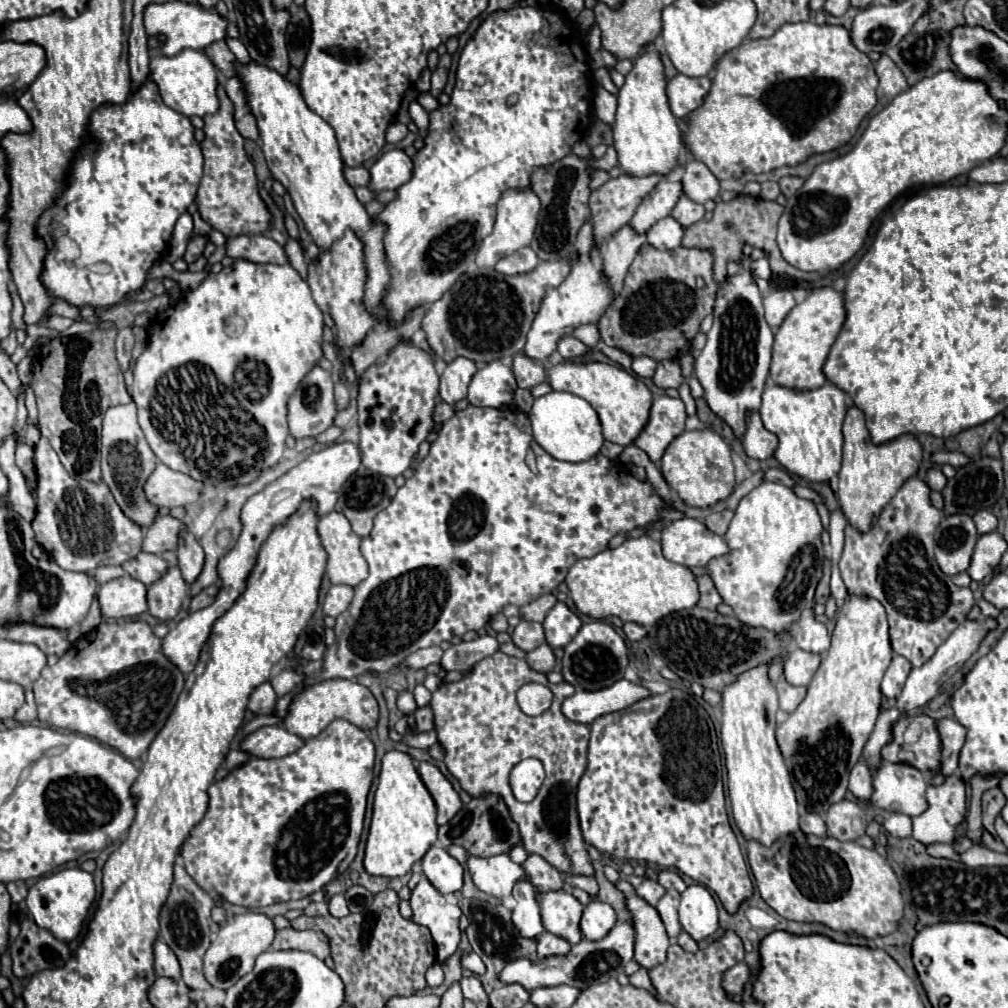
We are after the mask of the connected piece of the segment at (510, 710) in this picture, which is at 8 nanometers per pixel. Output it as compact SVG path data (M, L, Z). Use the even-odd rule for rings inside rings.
M495 652L467 670L459 682L443 682L433 692L431 710L435 714L439 744L445 750L443 762L459 780L461 788L471 798L499 794L513 822L519 826L521 844L529 854L539 854L565 876L595 876L577 816L577 784L587 768L589 726L571 722L561 712L563 700L573 692L575 688L567 682L551 684L527 660ZM533 680L539 684L527 684ZM525 758L541 760L547 774L539 794L531 802L519 802L509 786L513 766Z

